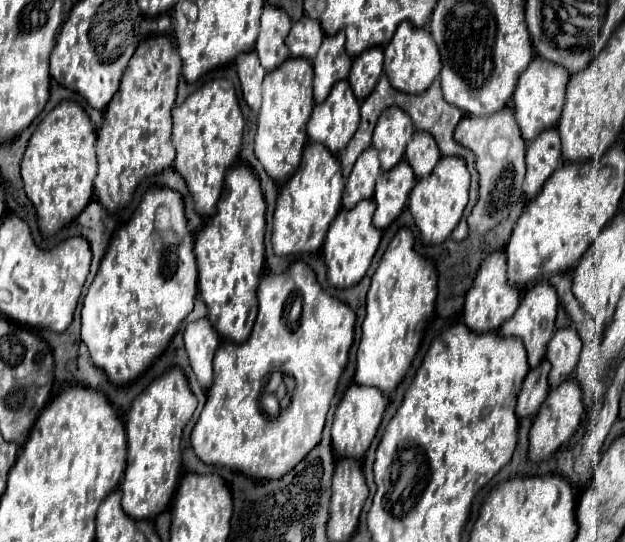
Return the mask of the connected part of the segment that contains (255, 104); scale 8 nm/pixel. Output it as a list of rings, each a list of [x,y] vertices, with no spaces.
[[[255,50],[239,54],[235,60],[235,66],[237,66],[237,74],[241,80],[241,92],[243,92],[247,106],[253,112],[259,112],[259,108],[261,108],[261,84],[263,84],[263,78],[267,76],[267,70],[259,64]]]

